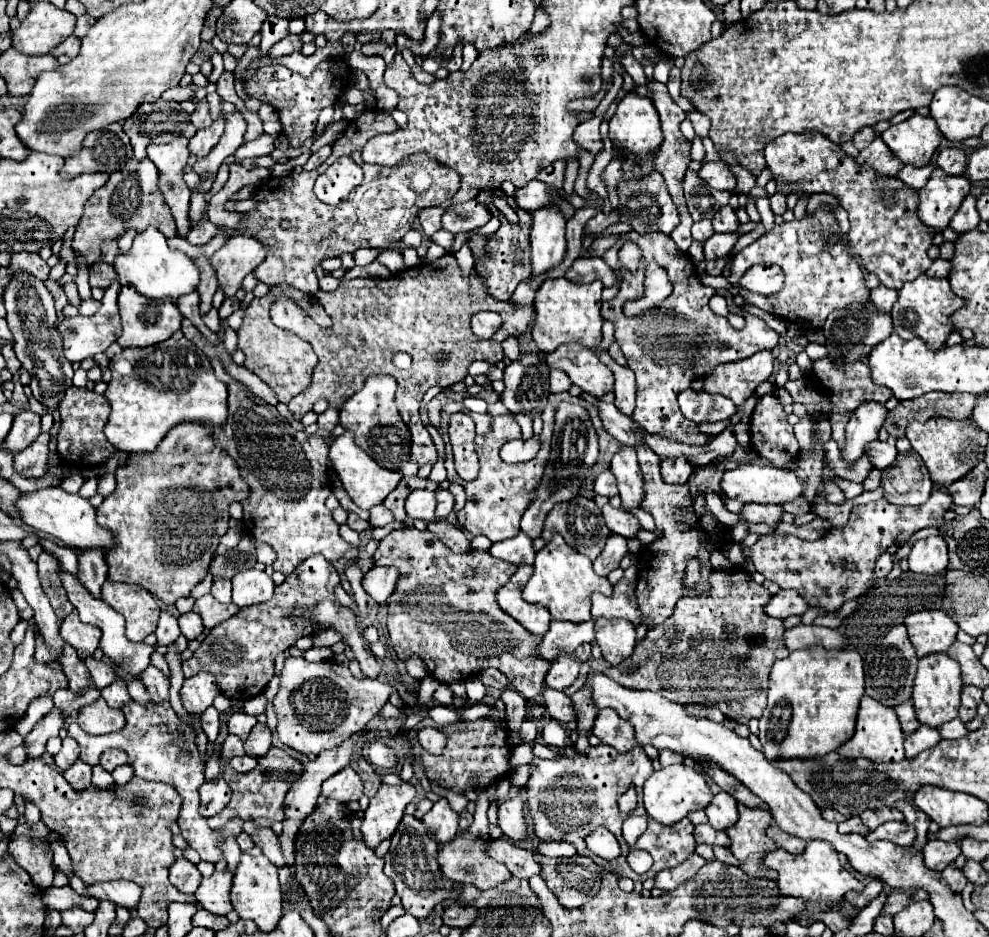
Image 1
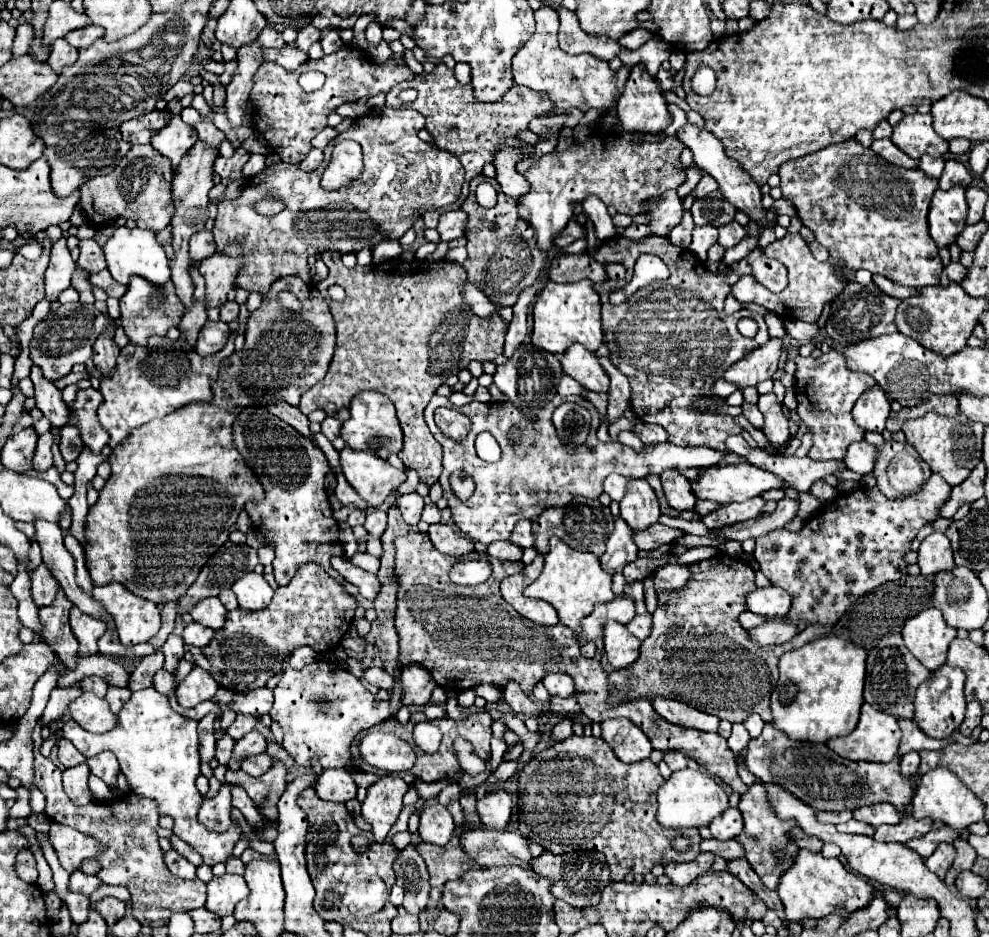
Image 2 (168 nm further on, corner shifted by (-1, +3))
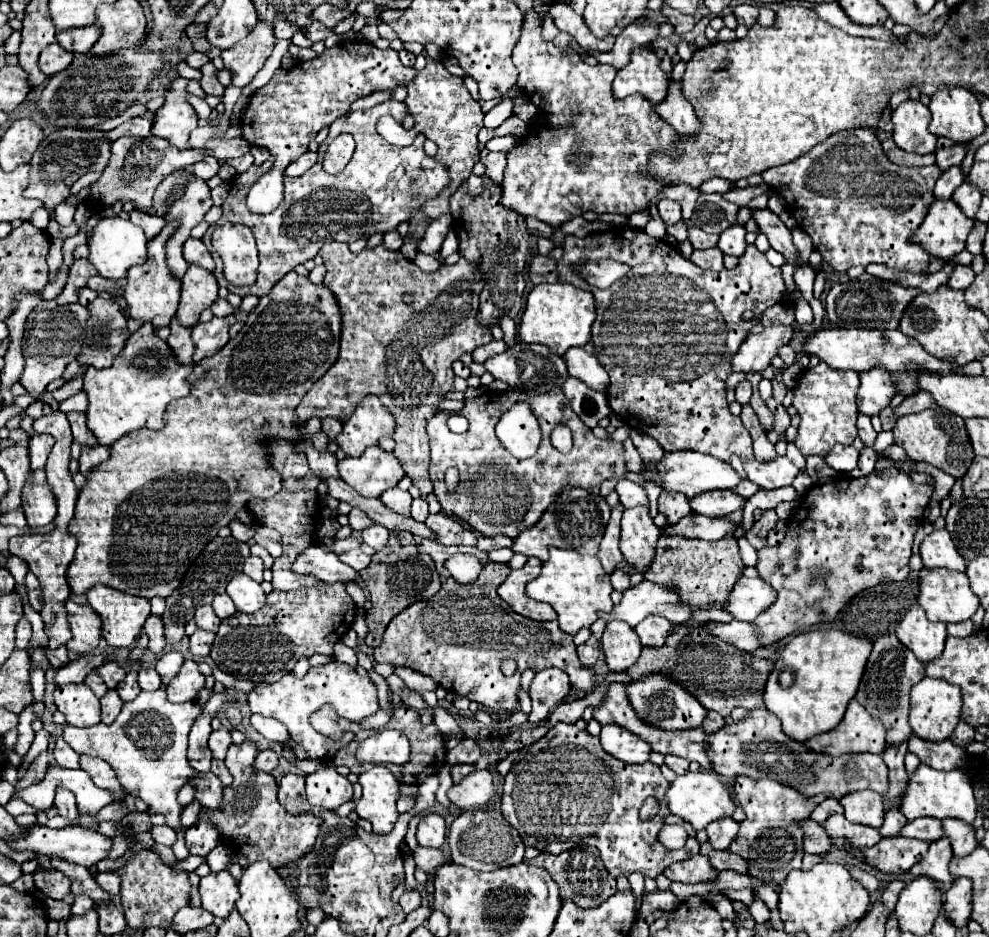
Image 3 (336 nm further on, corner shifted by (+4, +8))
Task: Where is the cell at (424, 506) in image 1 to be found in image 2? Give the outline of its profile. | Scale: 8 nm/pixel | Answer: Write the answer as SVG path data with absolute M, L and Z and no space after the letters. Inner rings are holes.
M411 492L411 494L399 496L395 504L397 504L397 508L401 510L401 514L403 514L403 520L405 520L407 524L411 524L411 526L417 526L417 522L421 520L423 506L425 506L423 498L421 498L419 494Z

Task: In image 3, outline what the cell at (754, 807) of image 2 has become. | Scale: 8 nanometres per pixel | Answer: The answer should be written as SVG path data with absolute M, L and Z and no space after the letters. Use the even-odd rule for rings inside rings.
M738 777L734 783L734 793L738 803L742 805L746 819L740 823L738 837L730 843L730 851L738 853L742 859L748 861L748 875L780 885L786 875L792 869L802 867L802 829L800 821L808 819L812 809L824 801L828 795L816 795L816 797L804 797L792 787L786 787L778 781L772 779L748 779L748 777Z

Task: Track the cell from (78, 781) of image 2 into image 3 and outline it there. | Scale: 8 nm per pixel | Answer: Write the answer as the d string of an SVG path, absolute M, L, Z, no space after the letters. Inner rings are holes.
M58 787L56 789L56 799L54 799L54 805L58 807L58 813L64 815L66 819L74 821L78 817L78 809L76 809L76 801L74 801L74 793L68 791L66 787Z

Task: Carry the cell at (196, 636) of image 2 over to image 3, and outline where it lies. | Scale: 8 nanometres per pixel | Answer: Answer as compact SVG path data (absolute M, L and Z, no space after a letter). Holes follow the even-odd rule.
M196 629L194 635L190 635L190 651L198 657L206 657L210 653L210 645L214 641L214 633Z

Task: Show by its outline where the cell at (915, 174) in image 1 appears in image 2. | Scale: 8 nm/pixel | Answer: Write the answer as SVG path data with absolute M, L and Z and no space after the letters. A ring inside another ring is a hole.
M923 156L919 160L919 170L927 172L933 178L939 178L941 176L943 166L945 166L945 158L943 156L939 156L939 158L935 158L935 156Z

